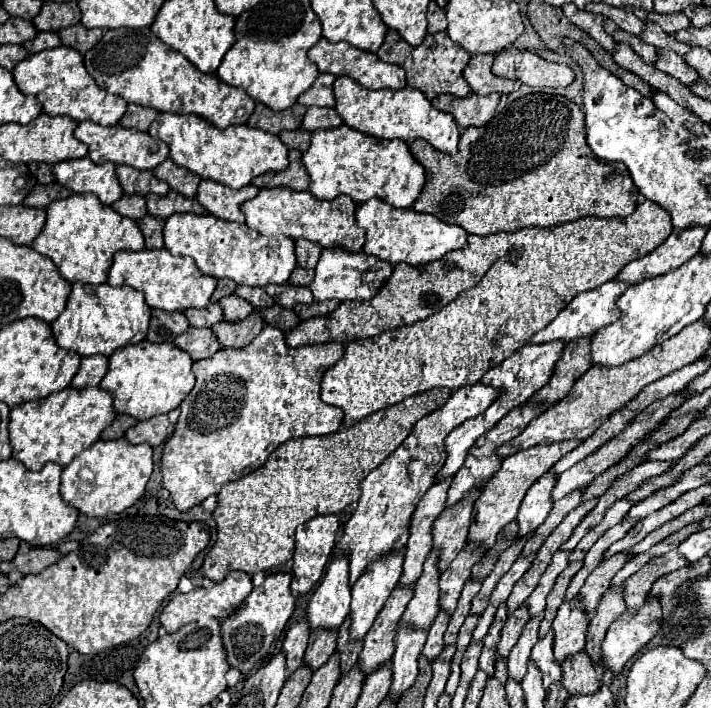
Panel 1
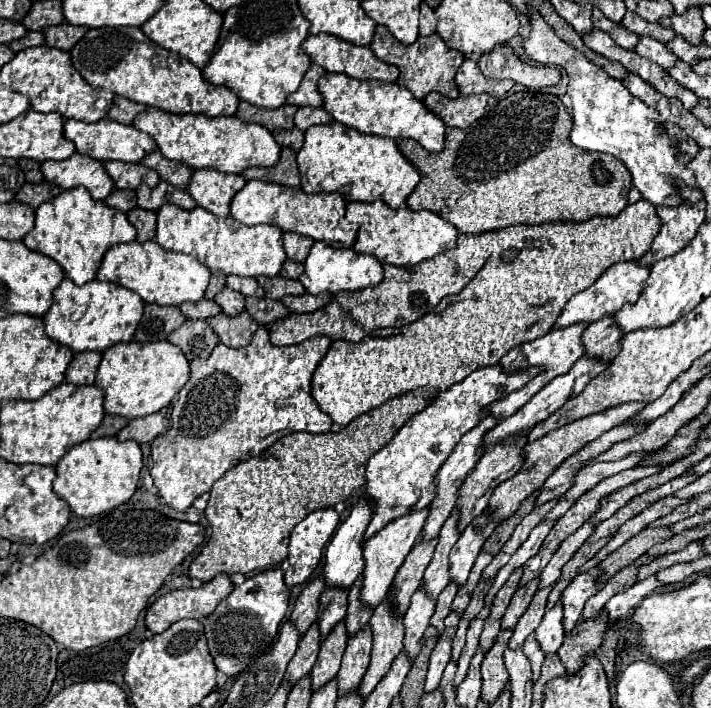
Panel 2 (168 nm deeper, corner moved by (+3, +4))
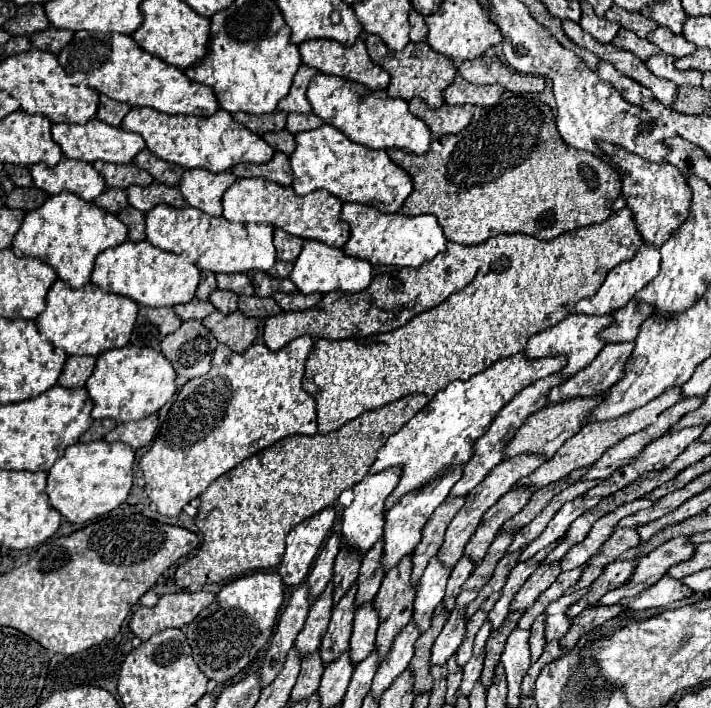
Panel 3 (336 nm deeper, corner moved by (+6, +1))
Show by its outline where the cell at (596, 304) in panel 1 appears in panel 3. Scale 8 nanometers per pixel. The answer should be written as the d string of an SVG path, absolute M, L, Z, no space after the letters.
M642 243L642 247L638 249L638 253L634 255L634 259L616 265L616 269L612 269L612 271L608 273L606 281L602 283L602 287L598 289L596 295L592 295L592 297L582 299L580 303L576 303L574 313L604 315L604 313L616 311L618 307L624 307L630 299L636 297L636 293L638 293L644 285L648 285L648 283L658 275L658 269L660 269L660 251L658 251L658 247L652 247L652 245L648 245L648 243Z

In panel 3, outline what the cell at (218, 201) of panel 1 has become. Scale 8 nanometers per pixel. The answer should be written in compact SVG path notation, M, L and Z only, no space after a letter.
M186 169L180 179L184 201L208 215L222 215L222 195L236 181L230 171L210 173L206 169Z

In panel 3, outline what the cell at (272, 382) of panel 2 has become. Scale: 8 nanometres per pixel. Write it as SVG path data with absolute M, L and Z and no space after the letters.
M302 335L284 345L280 351L270 351L266 345L252 345L244 353L234 353L226 345L216 347L212 369L208 371L208 375L196 377L180 389L152 447L144 453L144 457L138 463L146 481L144 491L150 497L150 501L158 507L160 515L178 517L182 507L196 499L198 495L202 495L202 491L214 479L234 469L238 463L258 453L260 449L270 447L278 439L296 433L298 435L318 433L316 401L302 389L304 363L312 351L312 345L314 345L312 337Z

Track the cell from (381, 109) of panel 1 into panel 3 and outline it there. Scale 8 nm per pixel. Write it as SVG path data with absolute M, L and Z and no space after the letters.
M318 73L308 83L306 97L312 105L312 113L318 115L324 123L334 125L350 141L356 141L370 149L398 147L416 155L424 155L430 147L428 125L408 111L404 99L392 99L384 91L368 91L360 83L352 83L326 73Z

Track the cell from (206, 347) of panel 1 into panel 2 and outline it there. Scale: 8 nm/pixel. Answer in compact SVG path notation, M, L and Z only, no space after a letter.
M185 320L181 328L169 334L169 342L179 346L187 360L209 358L213 348L217 346L217 334L203 320Z

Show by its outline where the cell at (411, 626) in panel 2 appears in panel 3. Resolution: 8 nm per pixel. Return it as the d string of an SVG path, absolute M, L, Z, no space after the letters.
M438 555L428 563L424 575L418 583L418 593L414 601L414 617L412 621L420 627L420 631L426 631L430 627L432 613L436 605L444 599L446 583L452 573L452 567L444 567L438 559Z

